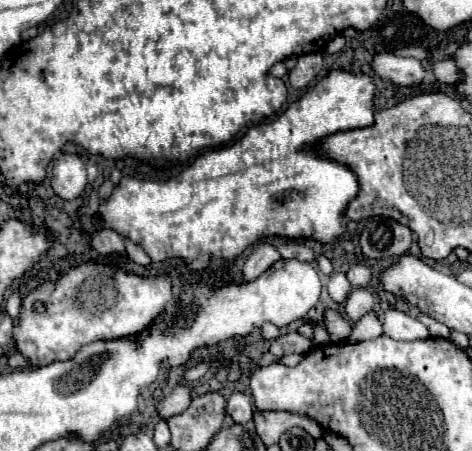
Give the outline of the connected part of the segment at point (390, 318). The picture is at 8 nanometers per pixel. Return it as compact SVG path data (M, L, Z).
M388 310L384 314L384 328L394 340L424 340L430 336L428 328L418 318L400 310Z

